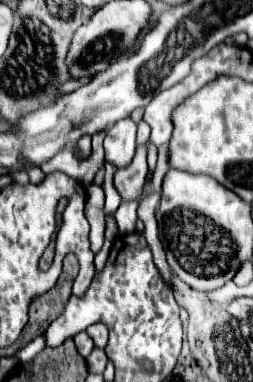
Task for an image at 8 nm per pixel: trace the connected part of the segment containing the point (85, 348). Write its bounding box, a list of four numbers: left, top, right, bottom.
[74,331,94,357]

